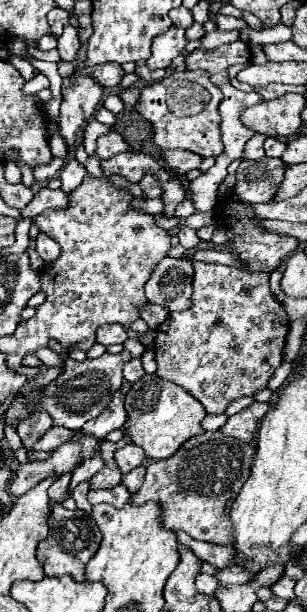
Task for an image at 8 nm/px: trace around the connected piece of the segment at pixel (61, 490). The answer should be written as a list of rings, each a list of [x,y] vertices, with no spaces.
[[[64,473],[64,475],[60,475],[60,479],[56,479],[54,483],[52,483],[52,487],[48,489],[48,493],[50,493],[50,499],[54,501],[54,503],[62,503],[66,497],[70,497],[68,495],[68,485],[70,485],[70,473]]]

